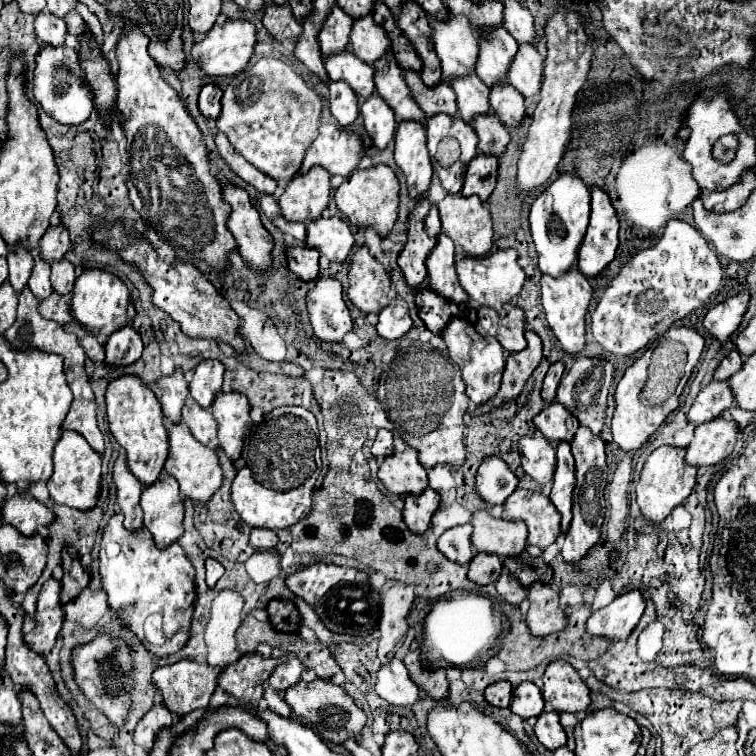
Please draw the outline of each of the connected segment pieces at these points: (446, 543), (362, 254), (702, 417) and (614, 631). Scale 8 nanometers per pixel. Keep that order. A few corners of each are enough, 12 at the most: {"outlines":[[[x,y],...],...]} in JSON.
{"outlines":[[[472,524],[450,528],[438,550],[452,562],[474,558]],[[362,246],[350,262],[348,300],[380,312],[390,300],[390,276]],[[710,382],[696,396],[688,422],[700,426],[734,406],[728,382]],[[640,590],[592,612],[588,632],[626,640],[646,602]]]}

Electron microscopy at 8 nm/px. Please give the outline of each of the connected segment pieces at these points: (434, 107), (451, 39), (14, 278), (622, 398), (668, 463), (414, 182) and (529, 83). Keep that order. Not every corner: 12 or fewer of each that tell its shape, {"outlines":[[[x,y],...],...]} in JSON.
{"outlines":[[[404,72],[414,100],[428,118],[456,114],[456,94],[448,84],[428,88],[418,72]],[[466,16],[430,18],[442,76],[472,74],[478,38]],[[22,246],[8,254],[8,282],[16,294],[32,274],[32,254]],[[650,350],[622,376],[616,388],[612,438],[638,450],[678,408],[678,396],[644,406]],[[682,448],[646,458],[636,502],[660,524],[696,484]],[[402,120],[394,160],[414,200],[428,192],[432,162],[424,124]],[[520,44],[506,78],[524,98],[542,86],[544,58]]]}

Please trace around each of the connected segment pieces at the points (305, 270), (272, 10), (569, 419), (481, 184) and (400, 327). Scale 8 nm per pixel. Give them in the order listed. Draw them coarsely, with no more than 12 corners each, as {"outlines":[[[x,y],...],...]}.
{"outlines":[[[286,248],[288,268],[306,282],[318,276],[318,252]],[[268,2],[262,24],[278,42],[296,42],[300,22],[288,4]],[[560,402],[534,416],[548,440],[570,442],[578,420]],[[496,156],[468,164],[462,196],[484,202],[496,186]],[[392,300],[378,314],[376,330],[398,340],[412,328],[408,304]]]}

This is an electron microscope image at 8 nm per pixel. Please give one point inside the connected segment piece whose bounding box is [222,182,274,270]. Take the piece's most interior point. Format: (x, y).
(254, 243)

